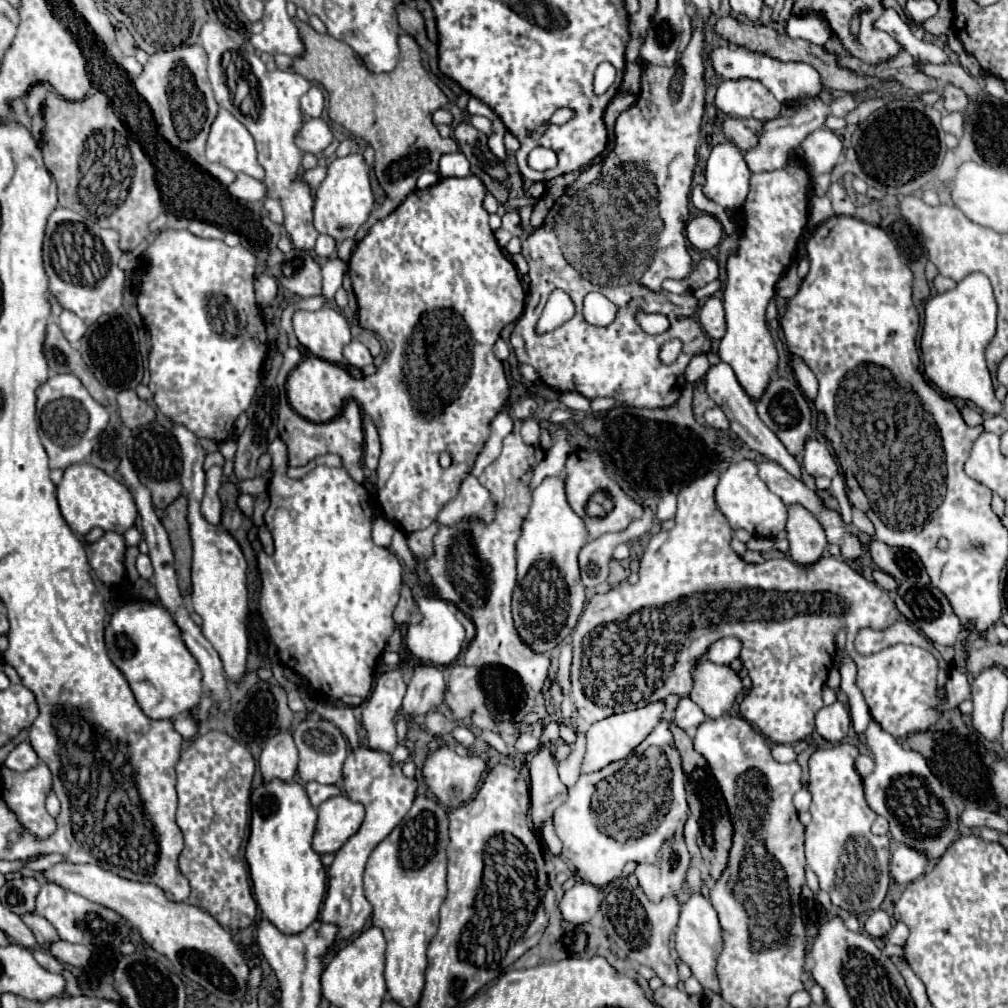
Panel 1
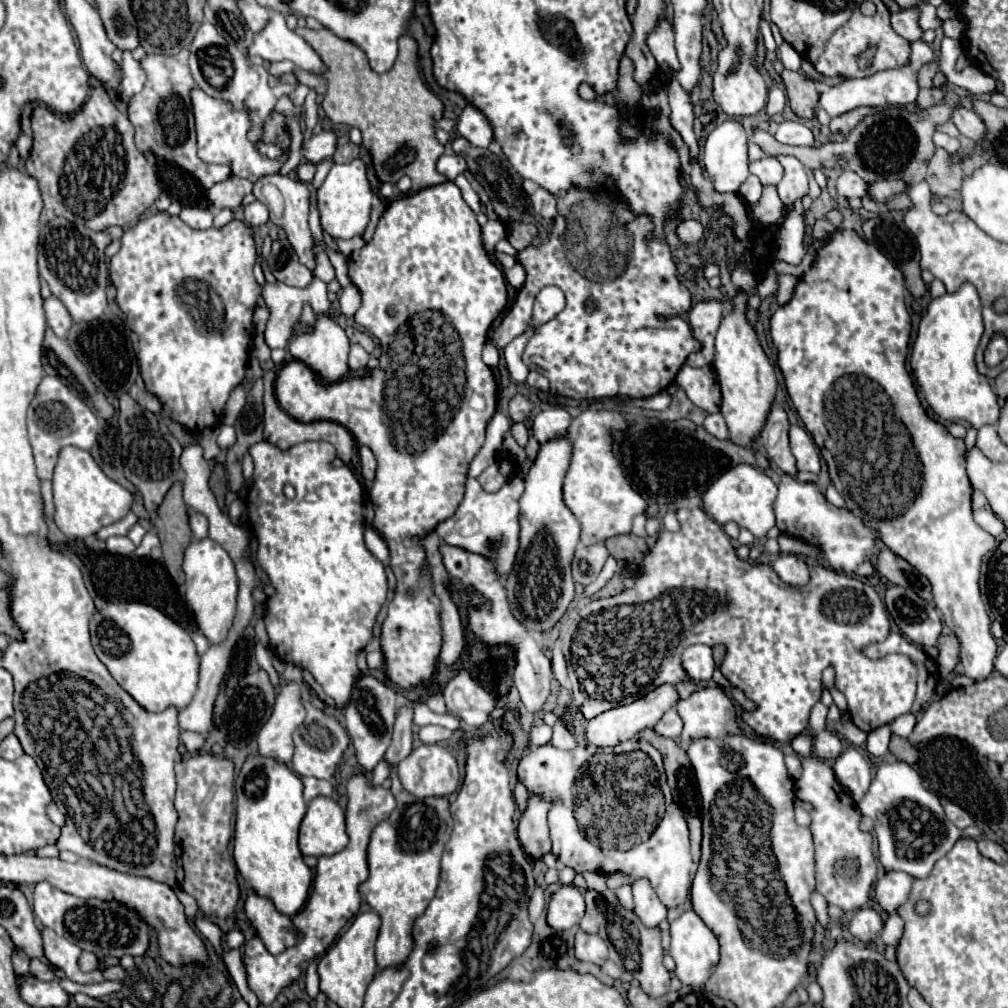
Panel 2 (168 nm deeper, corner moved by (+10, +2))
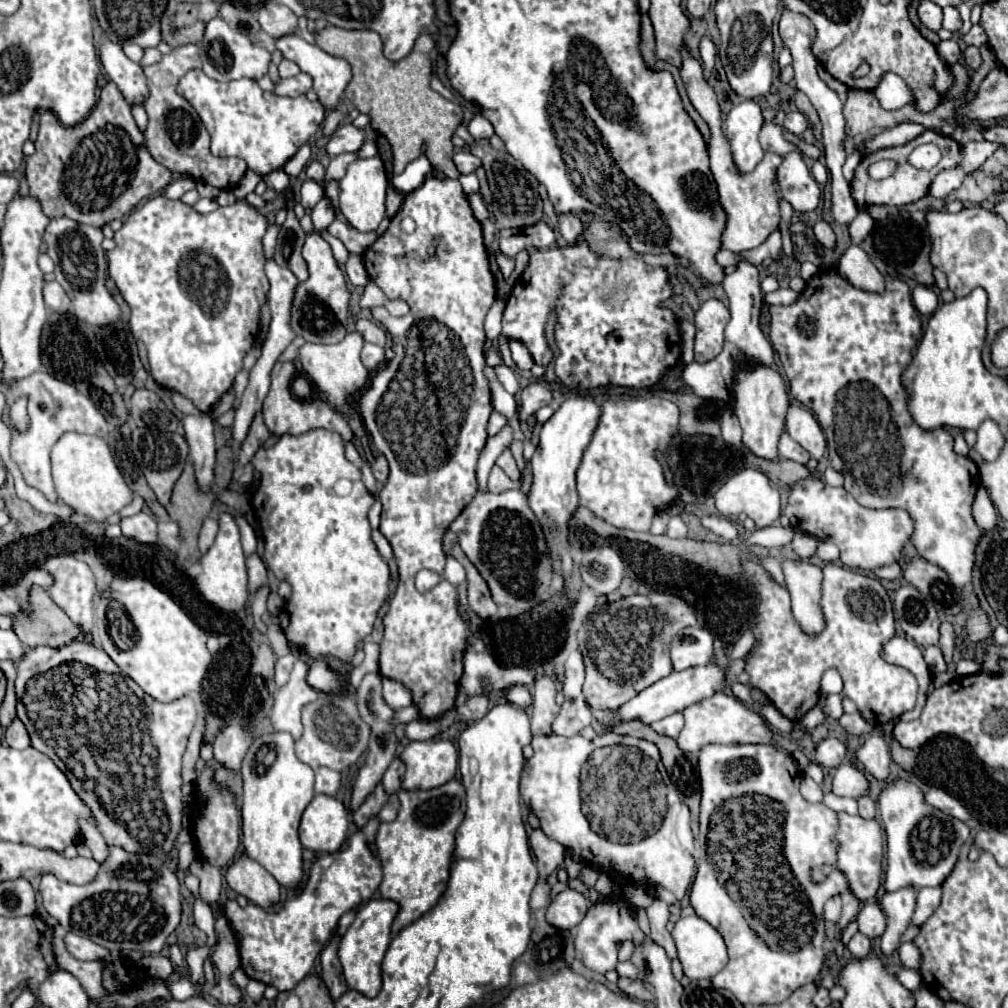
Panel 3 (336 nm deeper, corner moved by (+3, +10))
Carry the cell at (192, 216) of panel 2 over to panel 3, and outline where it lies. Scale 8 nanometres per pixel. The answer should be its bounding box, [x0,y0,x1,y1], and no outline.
[193,198,219,214]

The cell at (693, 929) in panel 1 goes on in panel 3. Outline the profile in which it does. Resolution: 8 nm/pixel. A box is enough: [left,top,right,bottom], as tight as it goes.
[671,914,727,980]

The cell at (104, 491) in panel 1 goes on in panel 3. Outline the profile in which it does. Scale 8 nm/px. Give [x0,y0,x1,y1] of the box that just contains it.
[51,432,135,524]

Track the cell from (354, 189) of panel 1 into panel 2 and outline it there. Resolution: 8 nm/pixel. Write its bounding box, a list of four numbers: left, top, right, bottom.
[318,158,375,238]

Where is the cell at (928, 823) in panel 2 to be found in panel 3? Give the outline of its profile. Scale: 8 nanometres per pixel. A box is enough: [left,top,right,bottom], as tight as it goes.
[879,778,969,892]

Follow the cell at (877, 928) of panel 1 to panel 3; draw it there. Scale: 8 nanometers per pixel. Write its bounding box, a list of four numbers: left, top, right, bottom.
[857,902,887,938]

